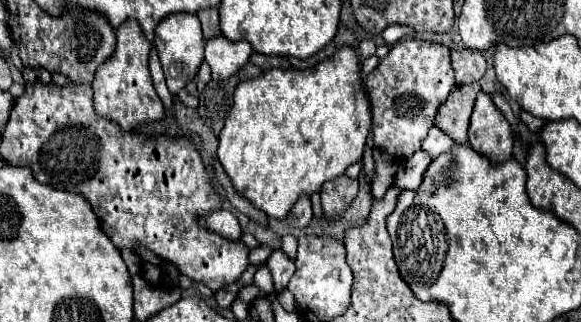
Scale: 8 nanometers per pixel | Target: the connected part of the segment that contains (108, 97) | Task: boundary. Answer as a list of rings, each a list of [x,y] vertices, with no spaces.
[[[125,22],[117,30],[117,48],[115,54],[99,66],[99,74],[95,74],[93,86],[93,100],[95,100],[95,112],[111,122],[115,122],[123,132],[131,132],[135,126],[159,122],[165,118],[163,102],[159,100],[153,80],[149,74],[147,58],[149,58],[149,42],[143,38],[143,32],[139,30],[137,22]]]

